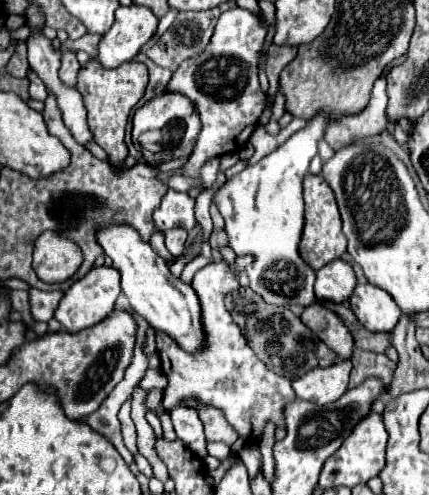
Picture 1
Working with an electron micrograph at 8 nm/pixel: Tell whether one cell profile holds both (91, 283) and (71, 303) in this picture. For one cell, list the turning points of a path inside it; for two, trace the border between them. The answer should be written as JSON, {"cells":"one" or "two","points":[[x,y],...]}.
{"cells":"one","points":[[79,291]]}

